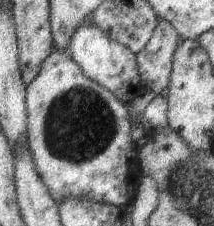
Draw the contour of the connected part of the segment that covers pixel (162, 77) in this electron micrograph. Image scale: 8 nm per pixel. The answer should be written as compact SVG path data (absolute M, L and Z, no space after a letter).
M161 20L146 49L137 54L146 90L158 94L170 87L174 57L181 38L170 21Z

